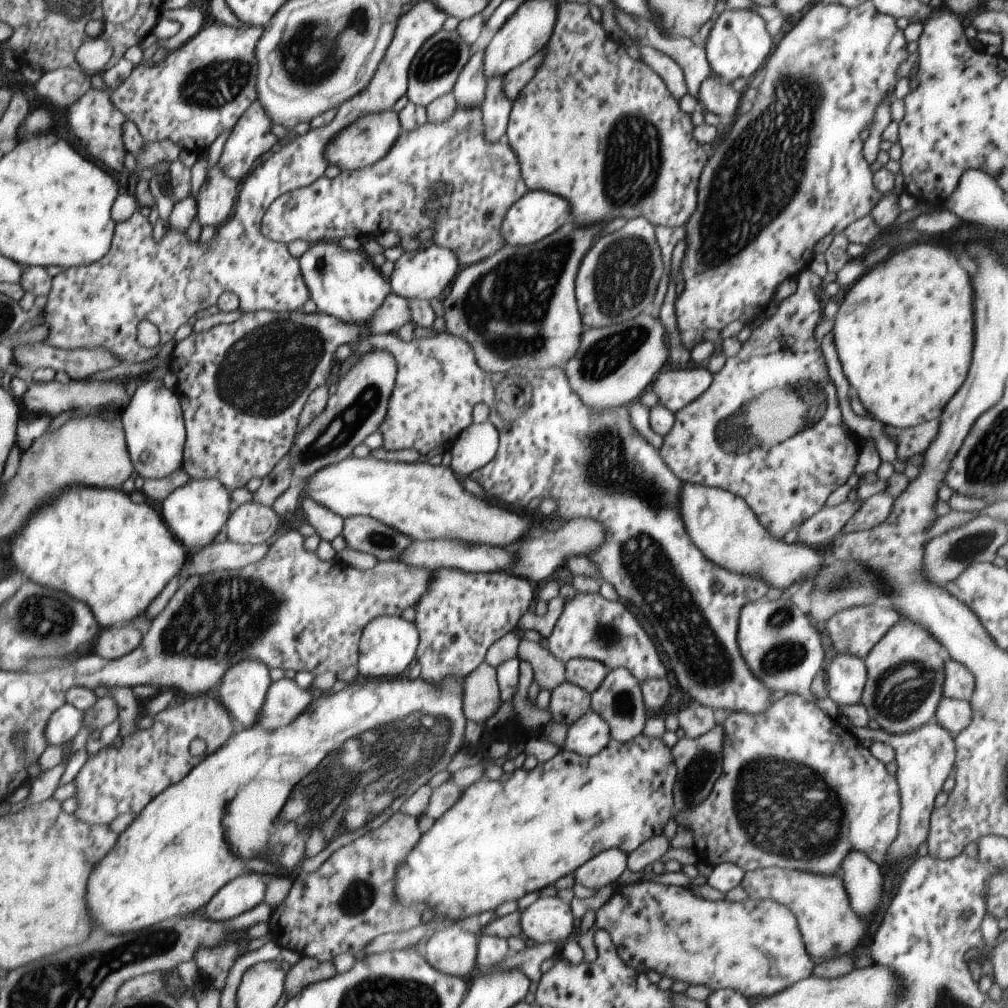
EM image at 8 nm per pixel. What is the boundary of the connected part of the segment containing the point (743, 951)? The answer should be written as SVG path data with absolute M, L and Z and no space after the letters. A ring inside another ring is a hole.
M646 881L616 887L594 914L593 926L575 937L575 942L583 952L582 961L585 964L591 964L597 958L597 937L600 931L605 930L619 960L629 968L646 973L657 972L661 977L673 982L679 980L687 986L703 985L712 991L737 990L749 1002L773 996L793 982L809 978L817 962L804 948L794 913L771 899L709 901L693 896L686 887Z

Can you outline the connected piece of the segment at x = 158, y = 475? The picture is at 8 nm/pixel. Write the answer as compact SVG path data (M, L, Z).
M148 380L135 390L120 412L121 426L126 432L126 443L139 475L146 479L162 479L183 468L187 442L182 397L169 389L163 380Z

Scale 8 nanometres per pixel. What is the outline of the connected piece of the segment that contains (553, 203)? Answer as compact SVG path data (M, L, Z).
M528 190L527 194L517 200L503 217L501 238L507 246L525 246L537 243L538 240L557 231L559 226L569 218L569 212L571 208L565 198L547 191Z

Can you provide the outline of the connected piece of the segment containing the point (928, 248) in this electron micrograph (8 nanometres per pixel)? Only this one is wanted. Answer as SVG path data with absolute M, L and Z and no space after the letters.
M915 244L903 252L889 256L885 262L877 263L877 266L868 269L845 292L837 314L834 316L833 342L848 385L855 390L859 402L863 404L865 412L871 418L875 418L884 426L893 426L893 428L909 428L926 421L937 420L943 406L950 402L955 392L962 386L971 362L971 350L973 350L973 328L971 328L973 304L971 304L971 288L969 288L967 280L969 280L967 272L955 262L955 258L947 250L943 250L939 246L931 246L931 244Z

